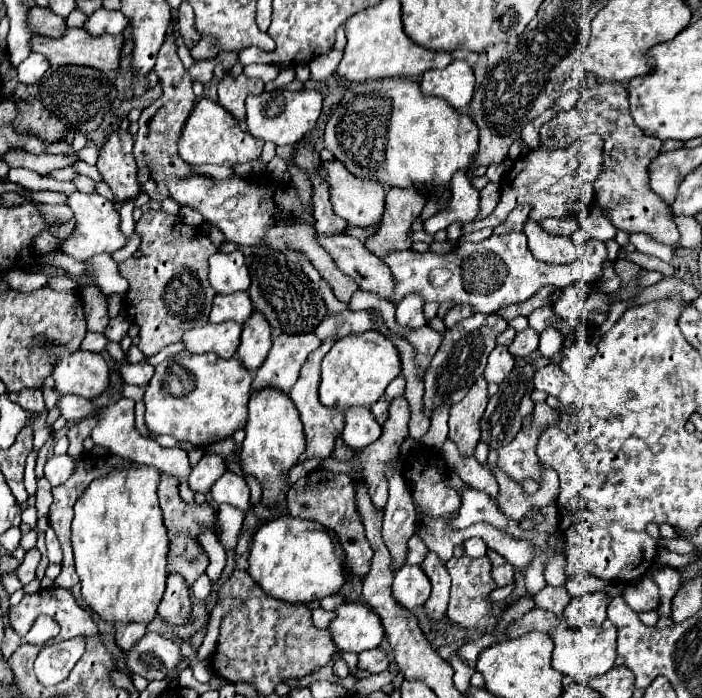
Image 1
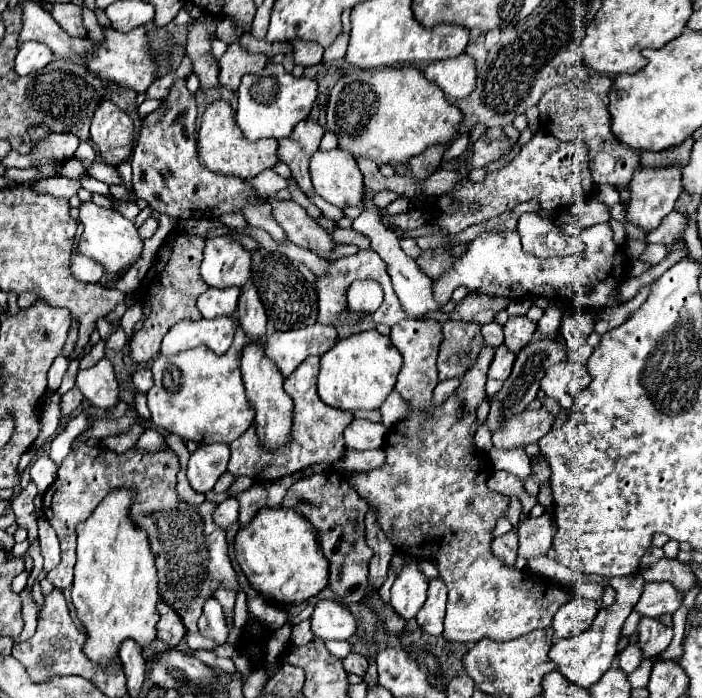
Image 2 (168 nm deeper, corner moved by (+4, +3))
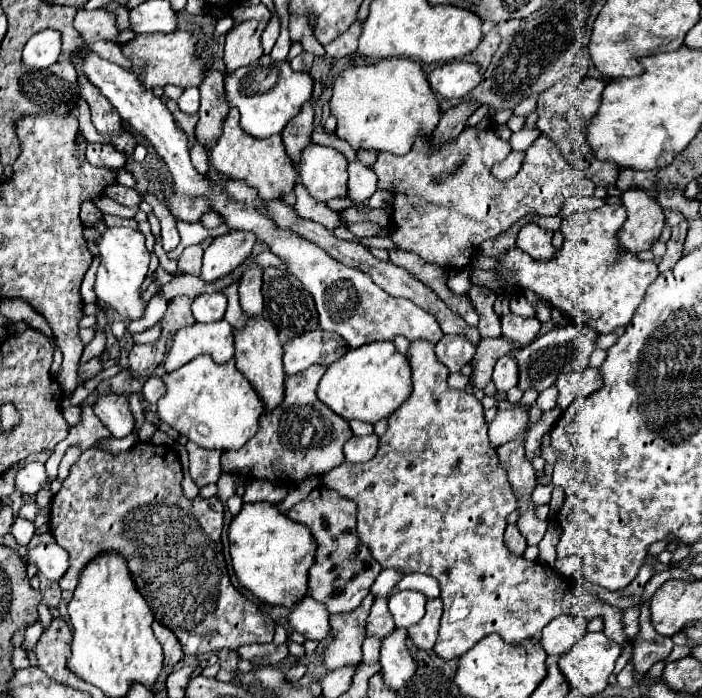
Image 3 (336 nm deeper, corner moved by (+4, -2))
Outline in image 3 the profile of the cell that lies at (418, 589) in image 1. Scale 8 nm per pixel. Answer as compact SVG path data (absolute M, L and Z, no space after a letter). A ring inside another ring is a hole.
M398 591L388 601L390 613L396 621L396 627L408 629L424 617L426 595L420 591Z

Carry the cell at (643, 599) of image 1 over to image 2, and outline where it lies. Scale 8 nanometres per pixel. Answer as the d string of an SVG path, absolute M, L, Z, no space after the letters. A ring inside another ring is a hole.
M646 582L644 592L642 592L638 604L634 606L634 610L636 612L652 610L652 612L640 612L640 614L660 618L662 614L670 614L676 608L680 608L682 600L684 600L684 594L678 592L674 588L674 584L670 584L670 582Z

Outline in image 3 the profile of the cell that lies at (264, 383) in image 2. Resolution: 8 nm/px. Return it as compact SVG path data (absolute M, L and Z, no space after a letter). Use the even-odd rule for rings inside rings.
M258 317L258 321L248 321L246 331L234 331L234 345L236 345L236 369L252 383L254 391L264 403L264 411L270 413L270 409L276 409L284 401L284 371L282 371L282 341L278 337L278 331L266 321L264 317Z

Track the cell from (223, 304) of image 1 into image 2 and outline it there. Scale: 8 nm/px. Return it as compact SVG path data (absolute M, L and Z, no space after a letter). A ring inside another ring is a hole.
M208 288L202 296L198 296L196 306L204 318L218 318L218 316L232 316L236 312L236 304L240 298L238 288Z

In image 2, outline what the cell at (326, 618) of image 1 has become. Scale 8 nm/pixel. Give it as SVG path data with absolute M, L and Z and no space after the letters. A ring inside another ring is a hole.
M304 620L304 622L300 622L298 626L294 626L292 628L292 642L294 644L308 644L310 640L314 638L314 634L312 634L312 630L310 630L310 622L308 620Z

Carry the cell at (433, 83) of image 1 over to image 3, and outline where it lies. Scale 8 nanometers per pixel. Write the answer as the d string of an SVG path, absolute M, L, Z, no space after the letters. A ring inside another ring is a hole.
M448 61L428 75L428 83L440 99L460 99L480 83L480 71L470 61Z

